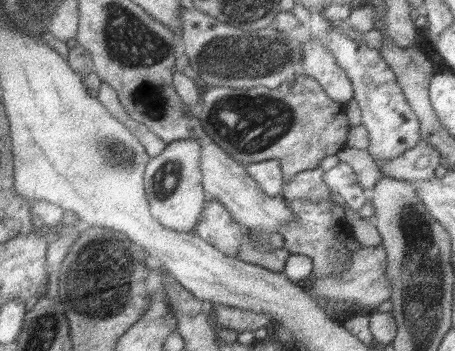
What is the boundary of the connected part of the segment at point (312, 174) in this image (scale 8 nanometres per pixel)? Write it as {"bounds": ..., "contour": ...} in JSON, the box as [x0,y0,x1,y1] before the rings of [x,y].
{"bounds":[281,166,335,206],"contour":[[[319,166],[313,168],[313,170],[297,172],[293,178],[283,182],[281,196],[285,200],[309,200],[309,202],[315,202],[315,204],[329,202],[331,206],[335,206],[335,202],[333,202],[335,194],[325,184],[323,174],[325,172]]]}

